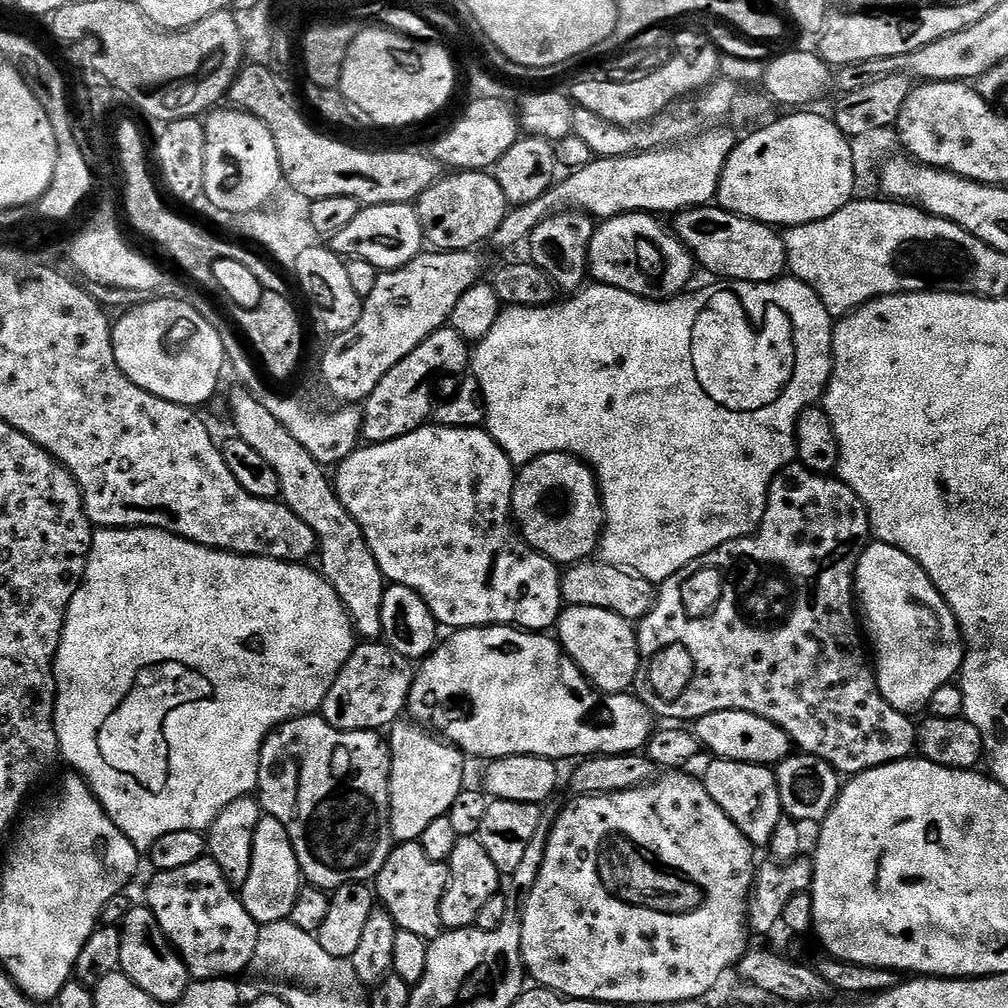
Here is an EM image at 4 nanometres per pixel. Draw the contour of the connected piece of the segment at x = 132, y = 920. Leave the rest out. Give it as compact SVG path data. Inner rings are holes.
M132 906L123 920L120 937L120 971L129 976L135 984L142 986L142 990L146 990L146 994L150 994L150 998L154 998L162 1006L175 1006L188 989L190 977L183 958L166 938L162 926L158 926L158 918L154 918L147 906Z

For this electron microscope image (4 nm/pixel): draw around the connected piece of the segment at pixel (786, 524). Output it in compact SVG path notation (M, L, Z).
M799 462L783 468L772 479L772 485L768 491L768 505L754 538L726 542L710 554L690 562L685 568L678 570L678 574L674 574L659 585L656 605L652 607L650 614L639 621L636 628L640 665L634 685L635 695L639 696L640 701L651 710L653 717L660 719L661 716L664 722L688 722L684 720L695 722L706 718L706 714L718 714L718 710L742 710L750 714L758 714L758 718L766 718L774 722L774 726L781 728L801 753L822 758L831 768L849 777L857 776L860 772L883 764L892 765L899 760L909 759L917 747L917 725L915 723L912 725L913 721L909 717L894 710L894 706L890 706L890 702L882 698L869 653L867 656L863 646L860 645L862 628L858 623L854 589L856 567L869 536L868 512L864 509L864 503L858 498L858 494L850 490L850 486L846 486L838 478L814 474Z

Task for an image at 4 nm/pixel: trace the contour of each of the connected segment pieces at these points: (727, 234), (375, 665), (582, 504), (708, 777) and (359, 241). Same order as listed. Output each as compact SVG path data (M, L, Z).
M719 206L689 208L679 213L675 220L674 231L680 243L686 245L701 269L720 276L716 278L721 281L770 284L785 275L788 259L784 237L773 225L736 216Z
M357 643L346 666L342 666L338 678L334 678L334 686L330 686L330 694L326 694L322 709L324 721L330 726L334 726L334 730L342 730L343 732L380 732L391 729L392 725L405 715L413 679L413 665L405 656L388 647L387 643Z
M563 450L537 456L519 469L516 484L512 487L512 514L525 542L557 566L571 566L587 561L591 557L588 555L597 551L600 533L604 530L604 504L600 501L596 473L583 460L569 456Z
M709 759L708 769L702 779L710 798L722 806L722 810L742 830L742 834L753 846L766 846L774 838L774 826L778 826L784 815L784 807L778 798L776 773L767 764L734 762L733 760Z
M370 204L361 207L358 218L330 238L330 247L341 258L370 262L381 272L392 272L425 251L426 241L420 216L412 204Z

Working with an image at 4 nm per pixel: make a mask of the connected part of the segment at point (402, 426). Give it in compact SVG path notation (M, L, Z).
M445 326L427 336L414 351L402 358L402 362L398 362L398 366L394 366L394 370L390 370L390 374L386 374L386 378L382 378L382 382L378 382L378 386L374 386L368 399L363 401L363 439L368 444L381 444L425 427L434 412L432 383L439 376L459 377L469 368L470 344L462 338L462 334Z

